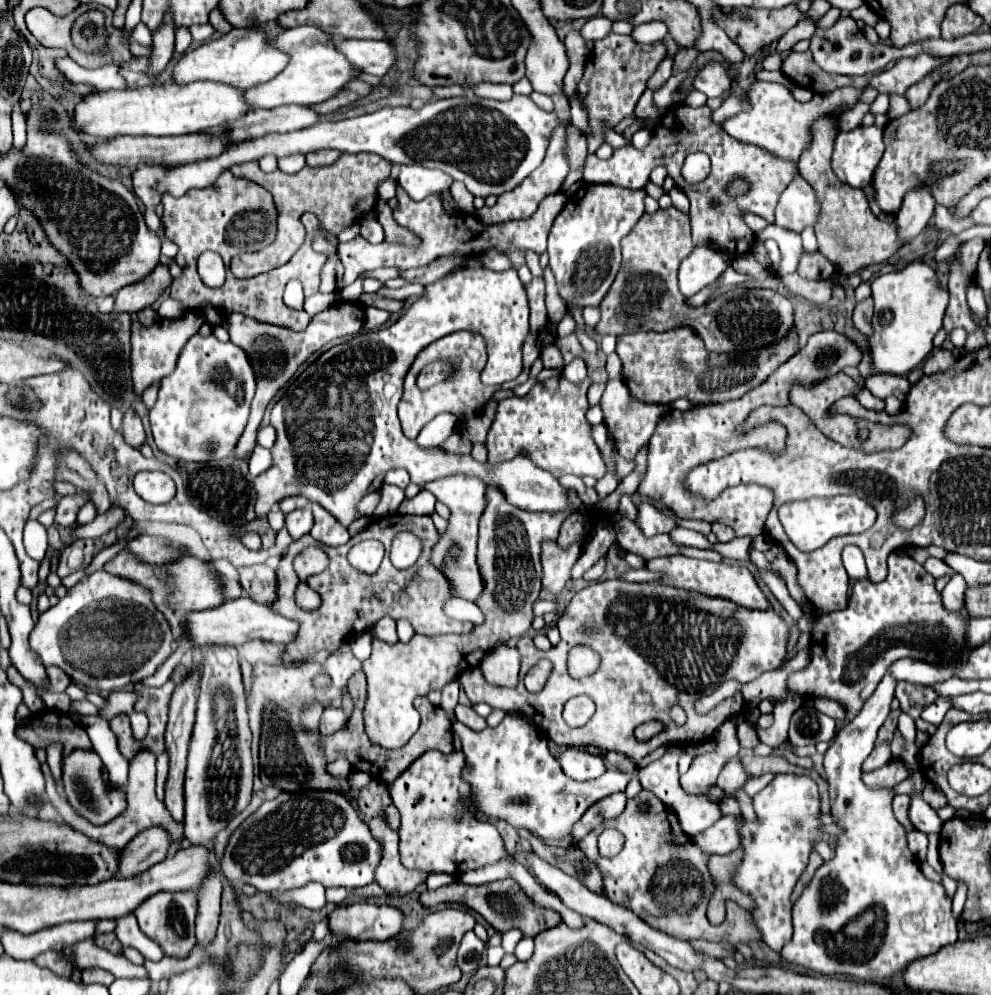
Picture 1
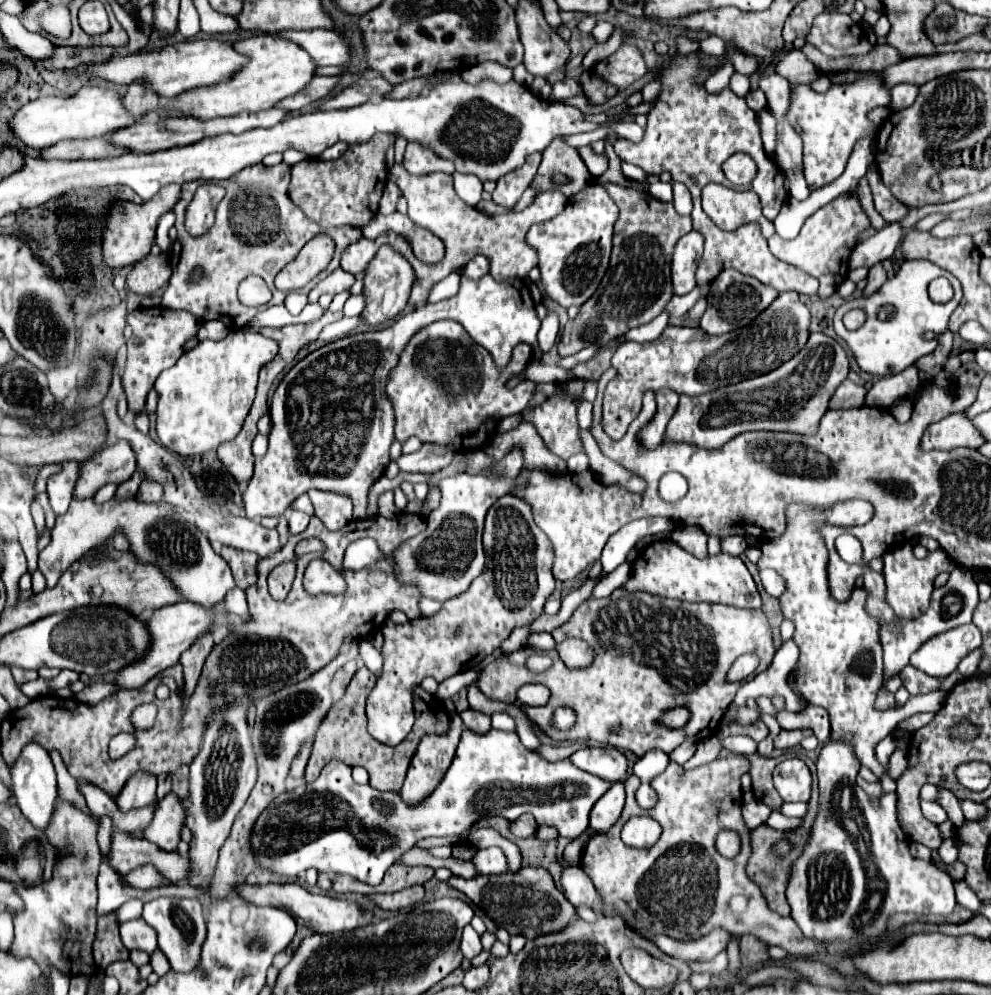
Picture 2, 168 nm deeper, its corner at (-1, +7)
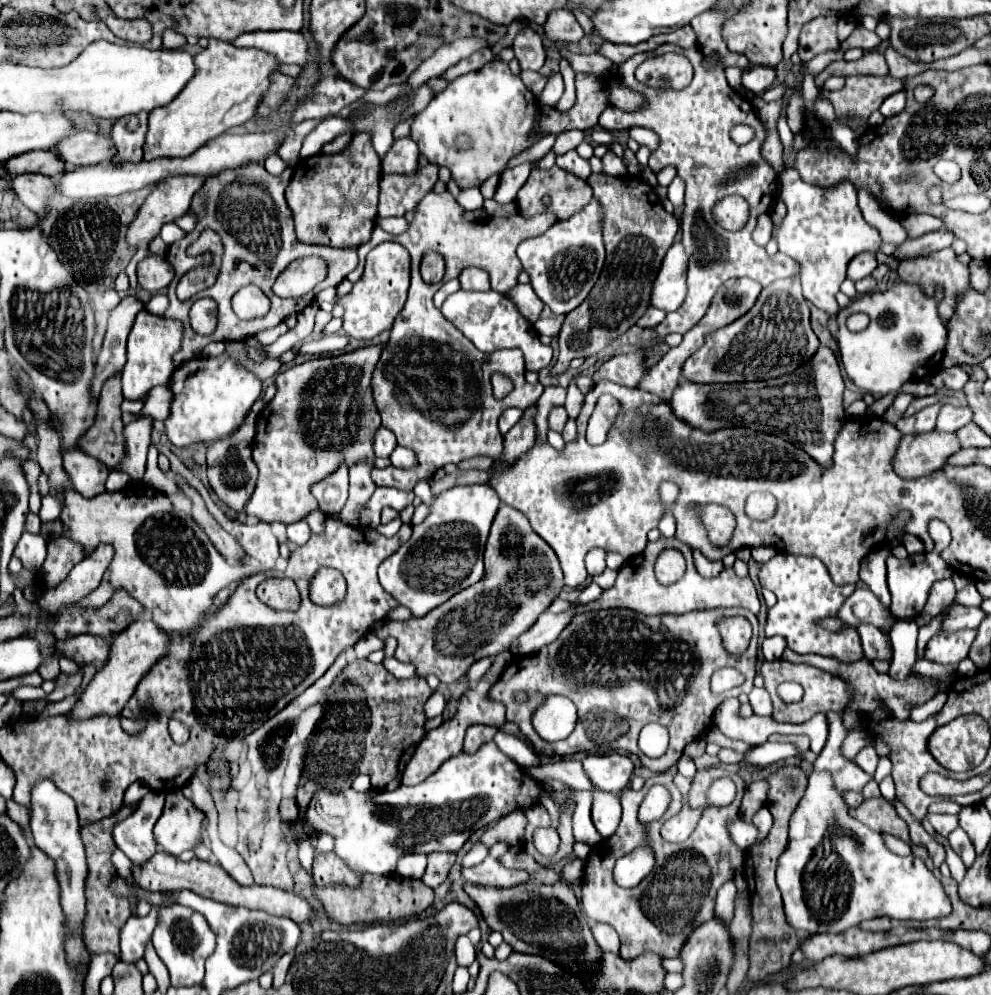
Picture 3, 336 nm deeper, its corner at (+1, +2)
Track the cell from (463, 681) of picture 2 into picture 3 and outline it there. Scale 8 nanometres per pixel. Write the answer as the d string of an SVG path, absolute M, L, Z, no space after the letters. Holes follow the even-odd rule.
M434 691L424 705L424 713L426 713L428 719L432 719L436 715L442 715L444 707L446 707L446 697L442 695L442 691Z

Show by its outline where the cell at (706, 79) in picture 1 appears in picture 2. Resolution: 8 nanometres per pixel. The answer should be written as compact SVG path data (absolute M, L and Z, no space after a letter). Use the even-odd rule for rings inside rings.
M708 36L700 42L700 52L708 58L720 58L724 54L724 50L726 50L726 44L718 36Z

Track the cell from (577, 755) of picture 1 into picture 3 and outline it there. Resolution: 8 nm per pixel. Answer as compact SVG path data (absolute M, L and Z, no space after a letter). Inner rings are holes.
M588 755L582 759L582 767L588 779L600 791L620 793L628 787L634 763L628 755Z

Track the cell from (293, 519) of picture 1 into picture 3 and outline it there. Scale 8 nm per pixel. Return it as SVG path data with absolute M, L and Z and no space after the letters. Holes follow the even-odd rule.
M306 521L290 523L288 525L288 541L294 545L304 545L310 539L310 527Z

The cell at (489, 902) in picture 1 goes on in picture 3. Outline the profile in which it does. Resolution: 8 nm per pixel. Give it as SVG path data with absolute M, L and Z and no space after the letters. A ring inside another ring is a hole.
M560 879L554 885L526 881L506 889L466 883L464 891L480 907L488 927L500 931L514 951L548 957L572 971L582 971L584 975L588 975L600 959L600 947L596 945L586 917L578 907L578 899L566 881Z

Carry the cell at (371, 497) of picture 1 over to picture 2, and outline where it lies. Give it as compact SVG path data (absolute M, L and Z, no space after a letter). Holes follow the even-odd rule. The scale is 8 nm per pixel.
M384 492L378 500L378 508L380 508L380 516L386 516L386 518L394 518L400 514L400 510L394 506L394 496L392 492Z

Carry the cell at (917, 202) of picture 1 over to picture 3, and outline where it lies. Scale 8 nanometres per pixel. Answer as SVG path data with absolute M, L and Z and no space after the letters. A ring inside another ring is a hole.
M860 253L856 255L847 267L846 278L852 279L852 281L858 281L858 279L864 279L868 277L874 269L878 267L878 259L876 259L876 253Z

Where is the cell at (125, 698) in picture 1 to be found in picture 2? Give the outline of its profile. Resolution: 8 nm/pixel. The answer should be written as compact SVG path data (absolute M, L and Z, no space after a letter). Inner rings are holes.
M94 682L94 684L86 686L82 692L78 692L74 698L84 704L96 704L96 702L102 702L106 696L110 696L112 692L114 692L114 686L110 686L106 682Z

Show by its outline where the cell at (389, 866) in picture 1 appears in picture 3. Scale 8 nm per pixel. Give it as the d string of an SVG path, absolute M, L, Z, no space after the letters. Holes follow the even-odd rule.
M486 857L480 865L464 869L464 879L468 883L476 885L492 885L492 887L510 887L528 881L526 871L516 871L516 869L506 869L502 867L496 859Z

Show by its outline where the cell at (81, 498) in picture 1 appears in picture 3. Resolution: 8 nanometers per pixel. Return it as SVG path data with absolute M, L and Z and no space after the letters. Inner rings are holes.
M138 417L124 427L124 457L114 467L114 471L128 473L134 481L140 481L146 467L146 453L150 447L152 419Z

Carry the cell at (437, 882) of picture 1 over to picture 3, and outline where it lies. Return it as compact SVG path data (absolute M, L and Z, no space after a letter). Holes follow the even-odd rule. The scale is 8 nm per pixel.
M474 845L462 859L462 867L472 867L472 865L478 865L486 859L488 855L488 849L484 845Z

